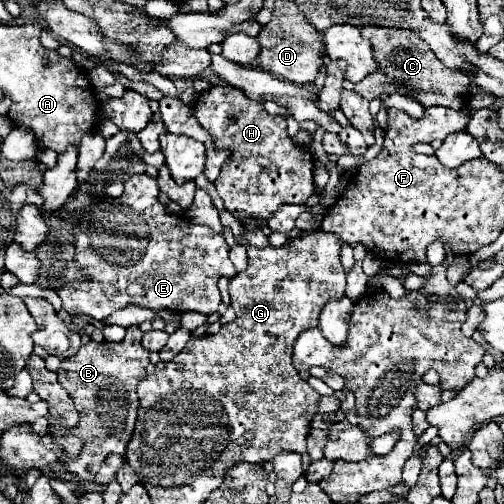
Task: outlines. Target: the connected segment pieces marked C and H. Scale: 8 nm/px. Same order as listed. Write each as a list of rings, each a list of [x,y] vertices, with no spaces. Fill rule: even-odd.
[[[362,27],[362,37],[368,37],[372,43],[374,59],[378,63],[378,71],[382,71],[388,79],[404,87],[406,97],[414,97],[420,105],[432,107],[442,105],[450,109],[462,109],[468,101],[468,75],[462,69],[448,69],[438,61],[438,57],[428,49],[426,41],[422,41],[410,29],[388,29],[388,27]]]
[[[216,85],[196,99],[194,117],[210,133],[216,149],[230,151],[216,179],[216,191],[224,207],[240,221],[266,221],[280,205],[302,205],[314,195],[314,157],[288,137],[282,115],[266,113],[260,103],[250,101],[242,91],[230,89],[230,85]]]

